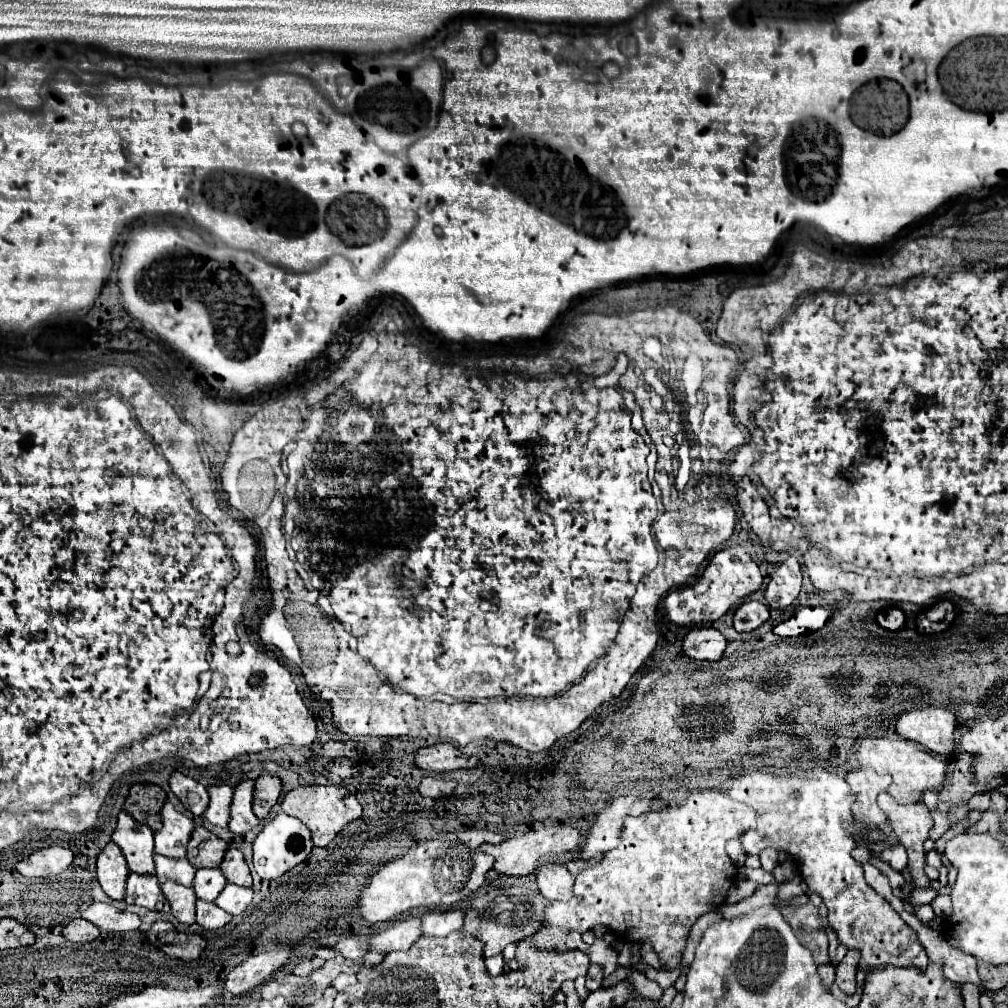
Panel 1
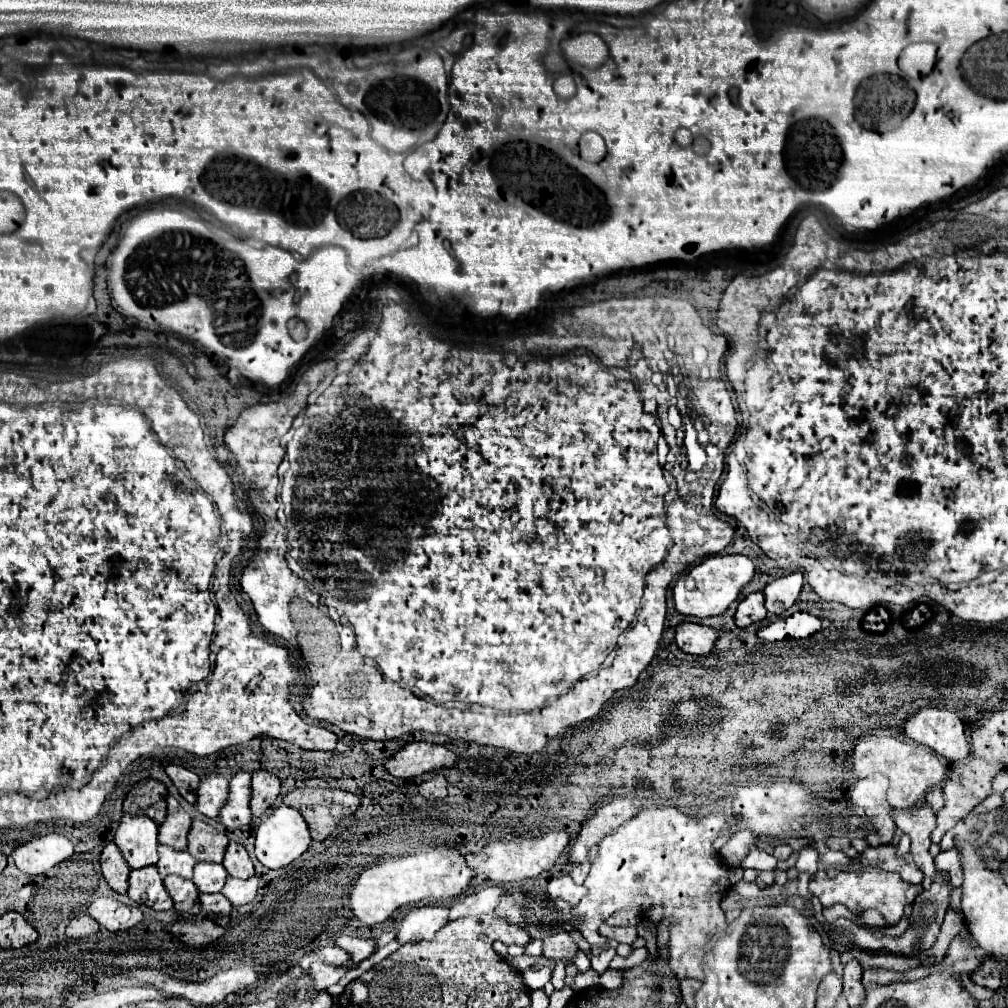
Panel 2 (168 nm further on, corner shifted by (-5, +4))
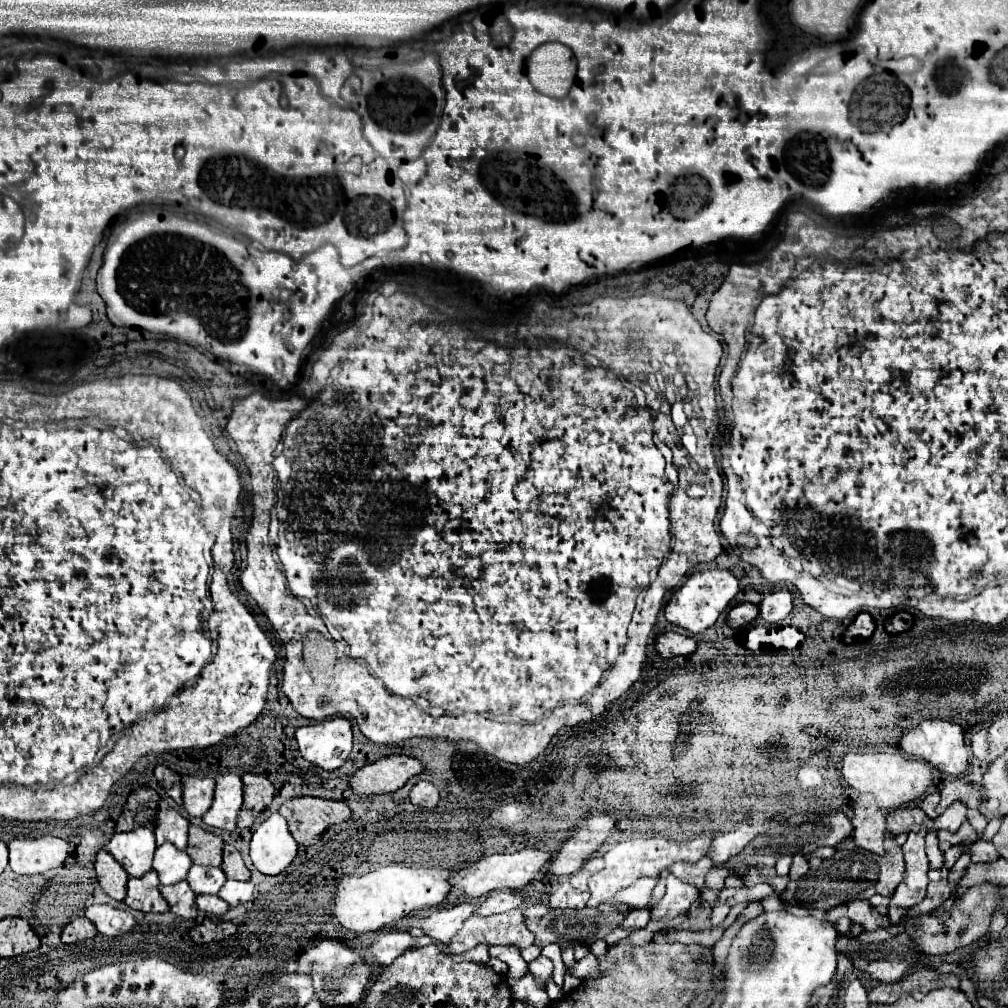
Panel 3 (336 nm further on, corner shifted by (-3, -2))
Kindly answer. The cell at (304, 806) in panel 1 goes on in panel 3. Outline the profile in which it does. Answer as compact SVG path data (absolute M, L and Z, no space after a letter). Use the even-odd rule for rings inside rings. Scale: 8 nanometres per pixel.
M292 798L280 806L280 814L288 820L290 832L298 844L310 846L334 824L350 818L350 808L338 800L326 798Z

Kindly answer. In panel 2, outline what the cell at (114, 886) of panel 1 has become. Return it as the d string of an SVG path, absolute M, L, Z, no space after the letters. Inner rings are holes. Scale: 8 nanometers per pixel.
M112 842L104 846L104 850L100 854L100 866L102 866L102 874L104 874L106 882L110 884L110 888L118 894L126 894L130 866L126 864L118 846L114 846Z

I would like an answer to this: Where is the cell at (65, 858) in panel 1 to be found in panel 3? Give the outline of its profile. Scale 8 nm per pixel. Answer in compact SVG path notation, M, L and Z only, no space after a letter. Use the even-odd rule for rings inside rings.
M56 836L16 838L8 844L10 868L16 874L44 874L58 868L68 856L68 844Z

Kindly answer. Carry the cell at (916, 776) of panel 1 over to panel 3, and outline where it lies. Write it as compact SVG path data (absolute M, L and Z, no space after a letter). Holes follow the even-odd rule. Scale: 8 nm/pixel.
M848 752L842 760L842 776L858 792L874 794L878 806L886 810L922 798L930 784L934 784L932 766L924 760L908 758L902 752Z

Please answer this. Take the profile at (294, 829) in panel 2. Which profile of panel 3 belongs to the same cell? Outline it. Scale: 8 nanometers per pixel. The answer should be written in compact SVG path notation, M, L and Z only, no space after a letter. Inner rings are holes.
M274 812L266 818L252 836L250 858L254 868L262 874L280 874L296 856L298 842L288 830L288 820Z

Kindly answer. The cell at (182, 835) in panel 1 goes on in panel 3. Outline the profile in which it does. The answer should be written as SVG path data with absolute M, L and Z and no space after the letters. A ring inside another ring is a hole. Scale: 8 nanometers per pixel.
M160 802L158 810L158 824L156 824L156 844L160 846L162 842L172 842L178 850L186 850L186 840L188 840L188 820L168 806L166 802Z

